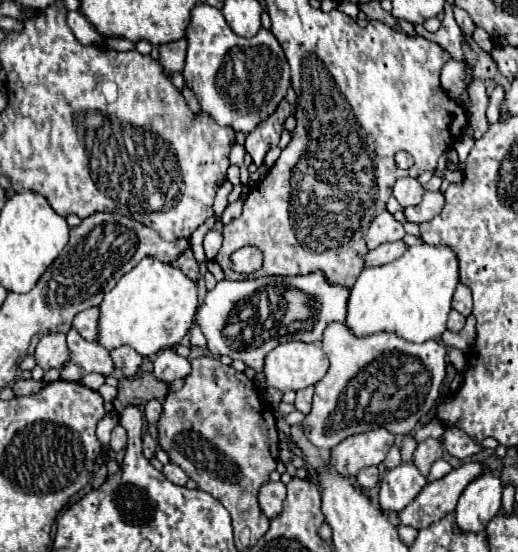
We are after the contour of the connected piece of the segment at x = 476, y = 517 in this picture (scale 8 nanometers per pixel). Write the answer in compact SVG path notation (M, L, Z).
M486 471L478 475L460 495L456 505L456 523L458 529L464 531L484 531L486 523L498 513L502 507L502 479Z

